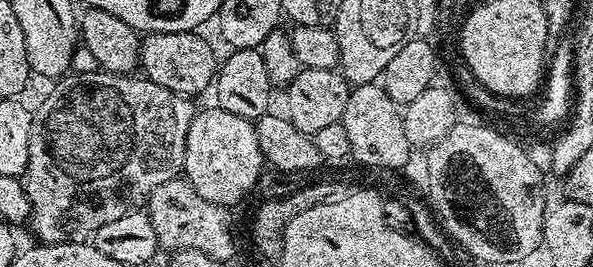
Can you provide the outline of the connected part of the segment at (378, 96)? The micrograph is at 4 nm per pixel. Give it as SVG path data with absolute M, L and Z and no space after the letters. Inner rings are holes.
M380 83L350 87L341 124L347 130L350 157L366 164L366 169L371 170L375 166L403 166L410 163L411 145L405 129L405 117L402 109L385 93Z

